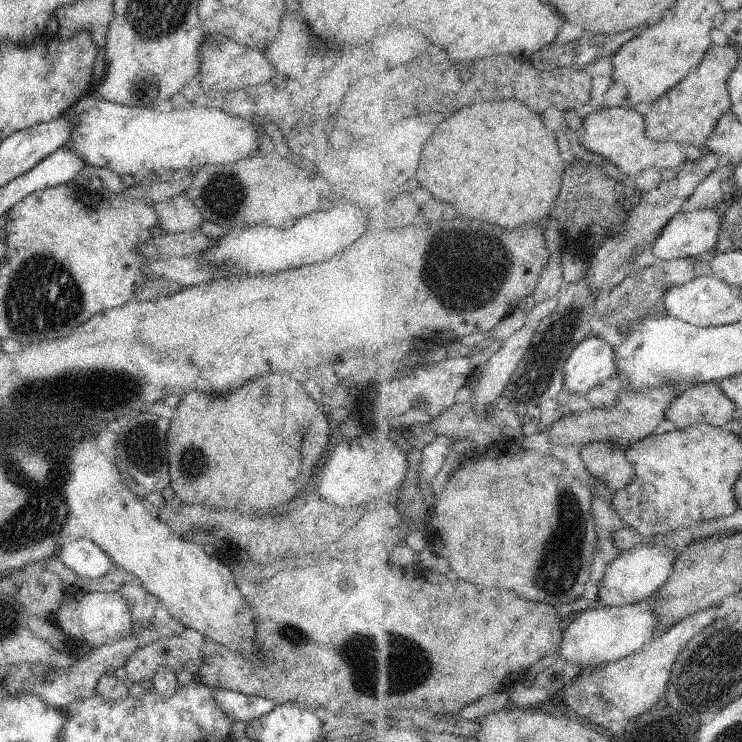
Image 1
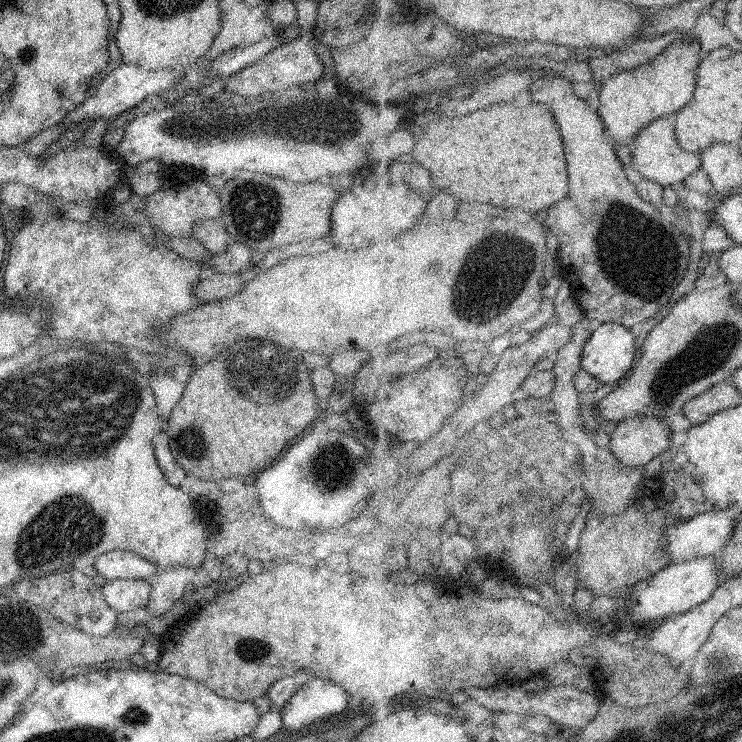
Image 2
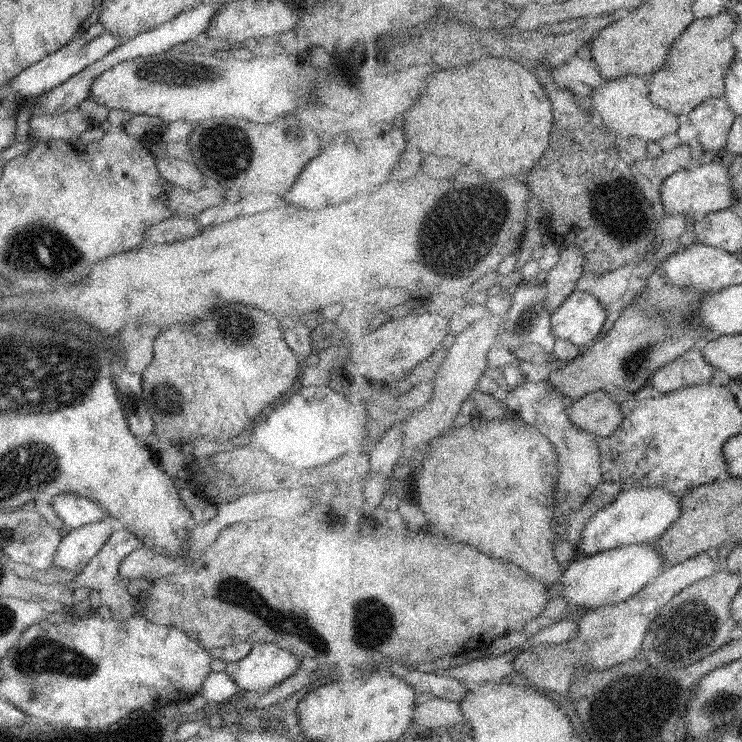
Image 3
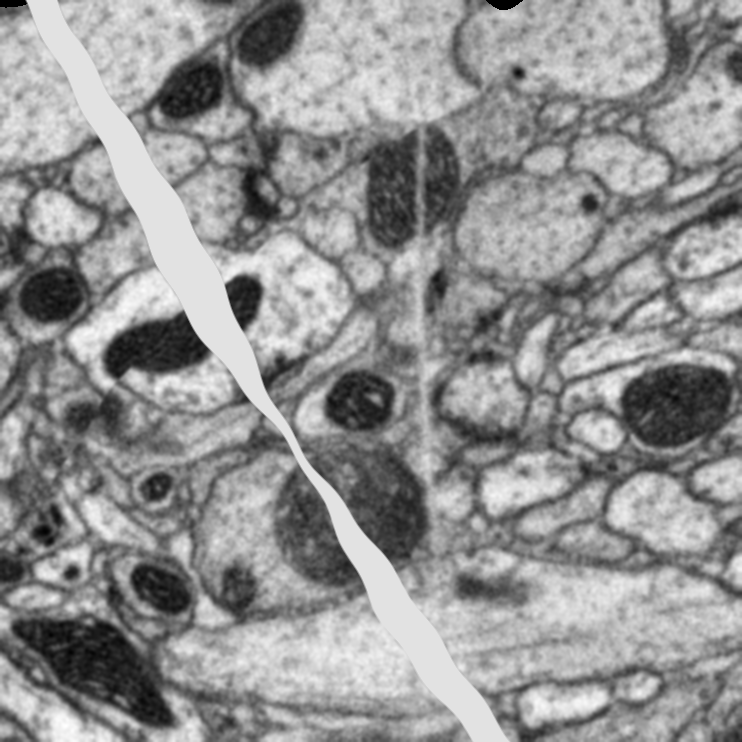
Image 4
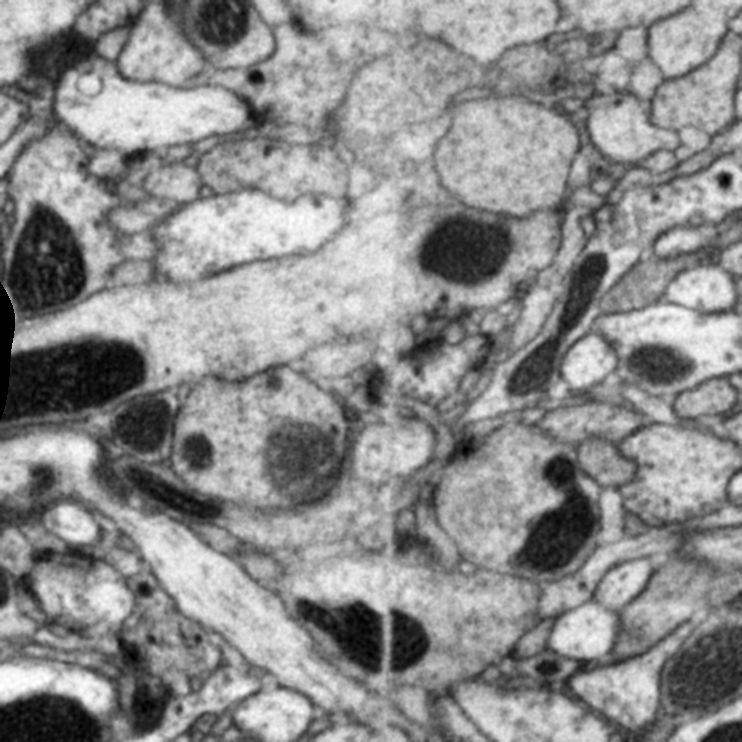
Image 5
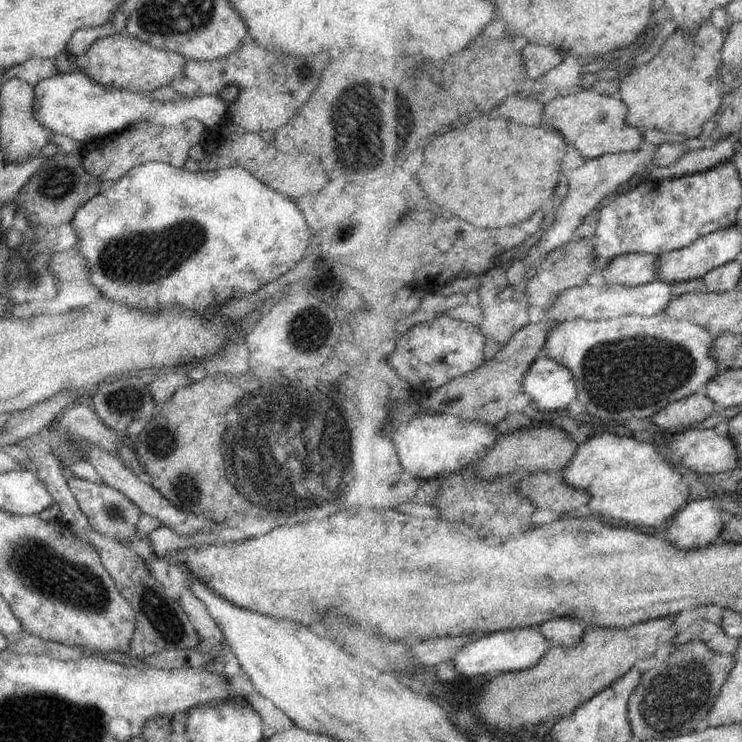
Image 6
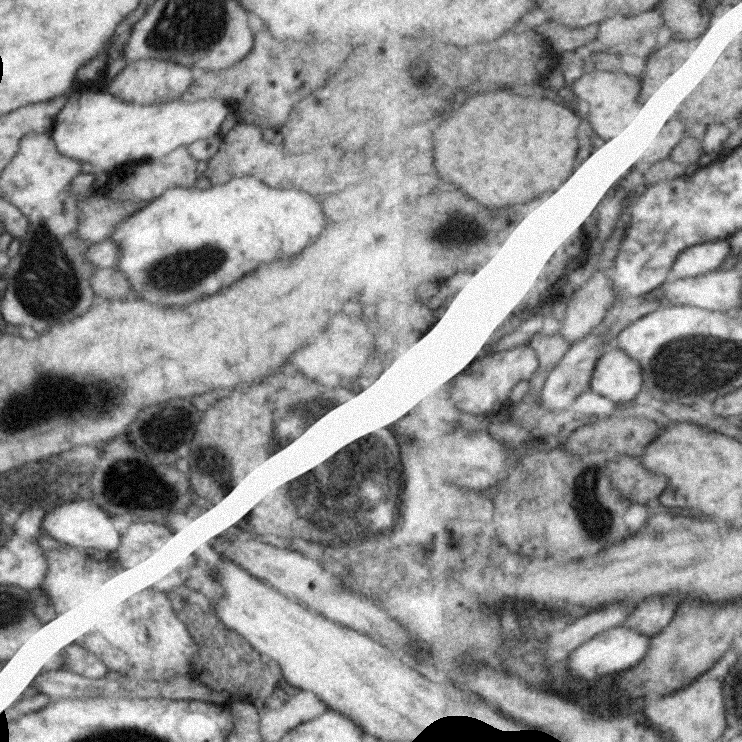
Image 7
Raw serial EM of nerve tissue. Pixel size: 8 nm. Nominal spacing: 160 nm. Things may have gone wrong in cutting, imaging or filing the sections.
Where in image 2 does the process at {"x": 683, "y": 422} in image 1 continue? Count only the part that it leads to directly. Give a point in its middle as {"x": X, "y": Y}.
{"x": 725, "y": 396}

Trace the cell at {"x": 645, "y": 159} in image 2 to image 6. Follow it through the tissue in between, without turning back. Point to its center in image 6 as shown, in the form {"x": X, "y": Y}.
{"x": 594, "y": 122}

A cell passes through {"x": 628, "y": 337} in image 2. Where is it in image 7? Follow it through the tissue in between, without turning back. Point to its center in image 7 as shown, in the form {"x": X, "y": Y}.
{"x": 617, "y": 376}

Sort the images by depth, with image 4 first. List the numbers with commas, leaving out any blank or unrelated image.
4, 6, 7, 5, 1, 3, 2

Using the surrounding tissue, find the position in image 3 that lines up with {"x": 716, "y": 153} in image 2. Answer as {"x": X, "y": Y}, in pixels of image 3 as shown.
{"x": 702, "y": 120}

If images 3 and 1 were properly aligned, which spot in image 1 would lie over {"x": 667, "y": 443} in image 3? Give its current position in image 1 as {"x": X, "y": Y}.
{"x": 694, "y": 477}

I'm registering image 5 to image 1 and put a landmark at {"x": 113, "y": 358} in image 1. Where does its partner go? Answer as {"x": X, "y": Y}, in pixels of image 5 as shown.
{"x": 126, "y": 331}

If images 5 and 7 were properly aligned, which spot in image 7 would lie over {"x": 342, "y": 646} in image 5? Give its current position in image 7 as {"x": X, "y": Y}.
{"x": 398, "y": 663}

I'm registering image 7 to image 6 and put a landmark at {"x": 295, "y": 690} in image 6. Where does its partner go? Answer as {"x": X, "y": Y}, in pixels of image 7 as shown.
{"x": 381, "y": 716}

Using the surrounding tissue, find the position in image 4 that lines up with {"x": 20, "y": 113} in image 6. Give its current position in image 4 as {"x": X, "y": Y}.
{"x": 11, "y": 229}

